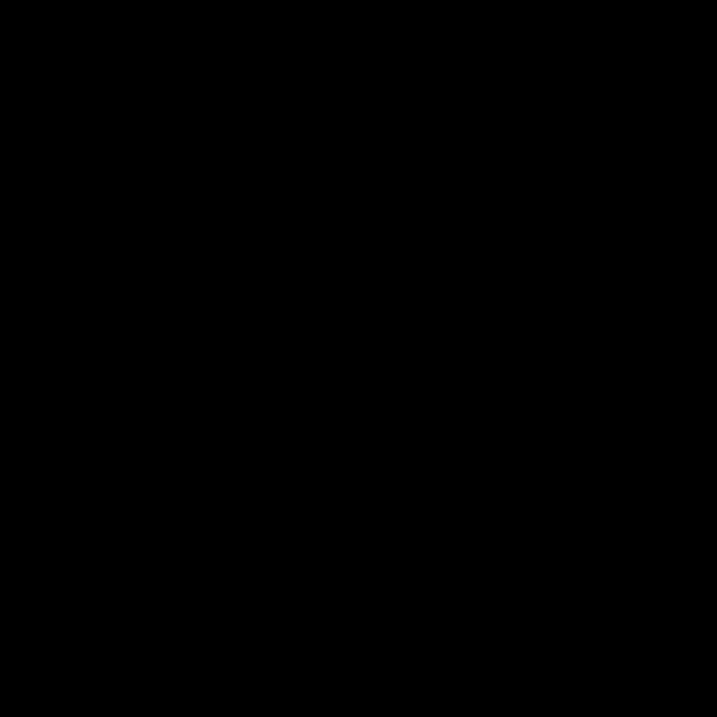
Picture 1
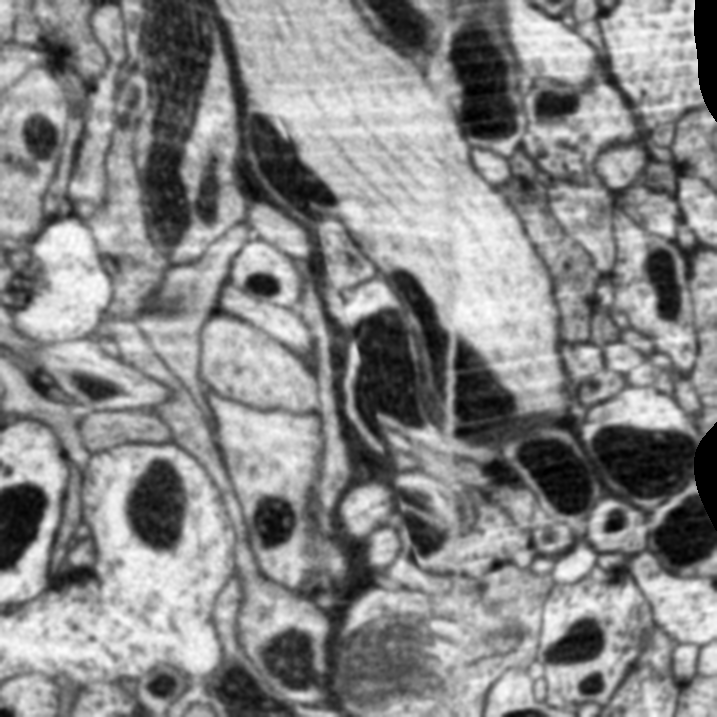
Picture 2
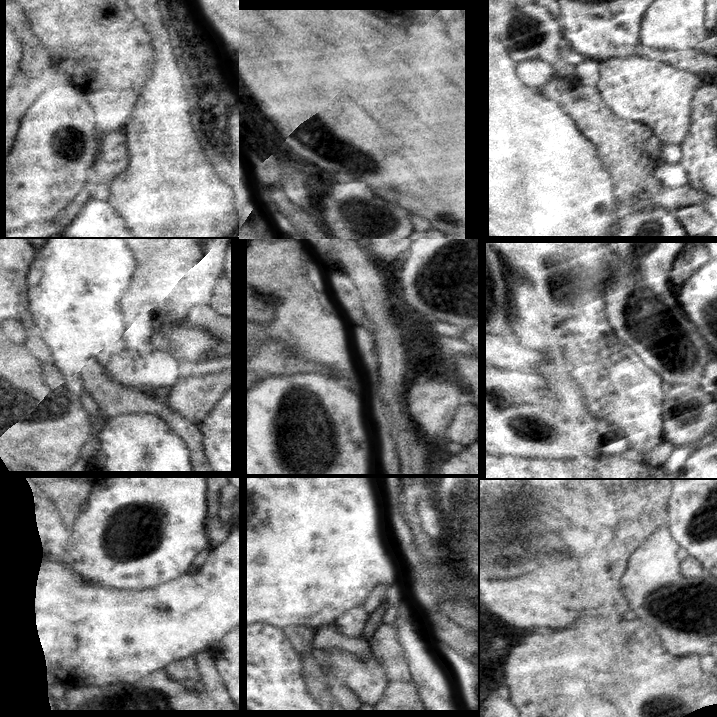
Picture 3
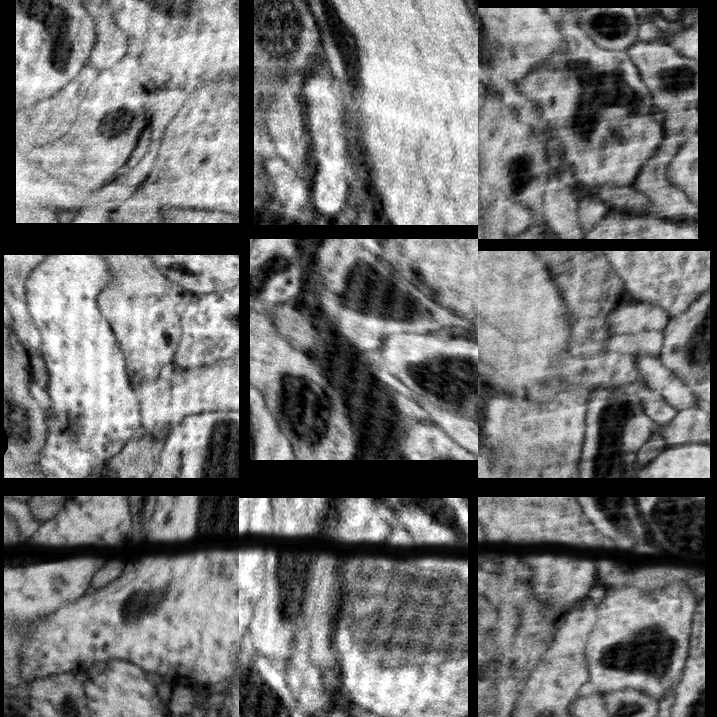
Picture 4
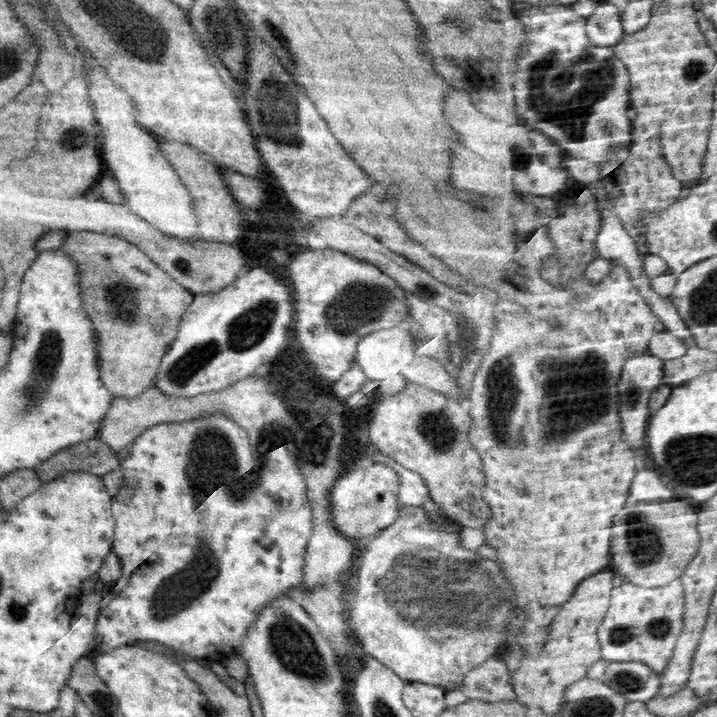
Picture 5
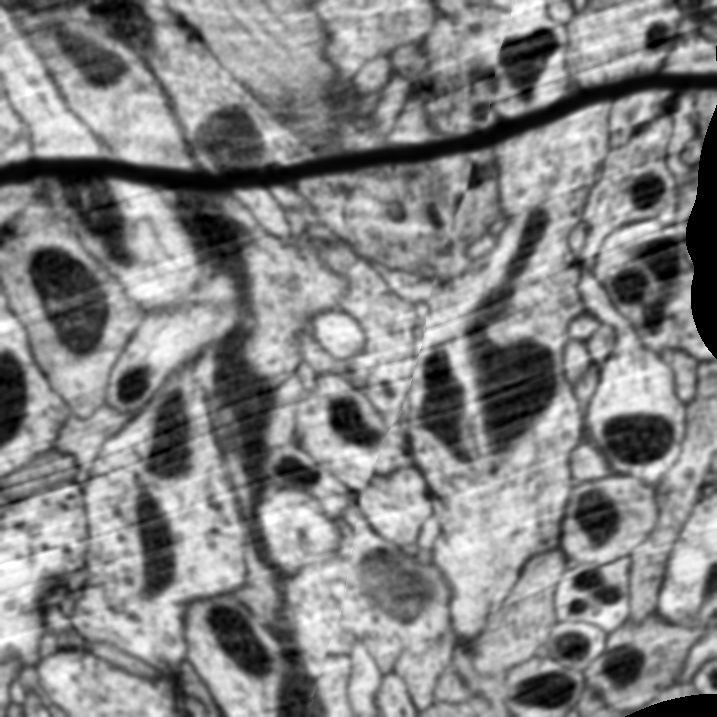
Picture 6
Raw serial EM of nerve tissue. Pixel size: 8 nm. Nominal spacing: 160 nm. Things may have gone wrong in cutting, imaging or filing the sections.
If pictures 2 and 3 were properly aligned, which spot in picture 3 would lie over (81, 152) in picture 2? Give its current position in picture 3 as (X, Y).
(110, 141)

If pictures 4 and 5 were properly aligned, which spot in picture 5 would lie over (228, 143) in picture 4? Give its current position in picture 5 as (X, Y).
(196, 179)

